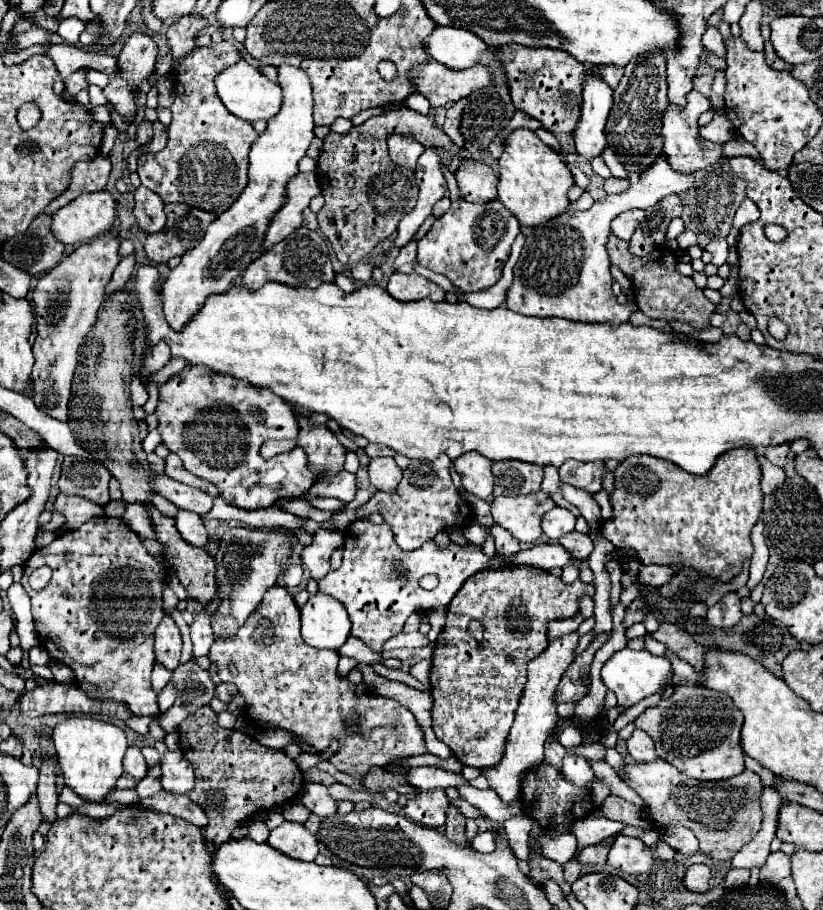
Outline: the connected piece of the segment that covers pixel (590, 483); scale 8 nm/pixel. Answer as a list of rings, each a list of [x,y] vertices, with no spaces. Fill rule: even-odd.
[[[566,462],[560,466],[560,478],[562,482],[582,488],[590,494],[596,494],[602,488],[602,476],[604,476],[604,464],[602,462]]]

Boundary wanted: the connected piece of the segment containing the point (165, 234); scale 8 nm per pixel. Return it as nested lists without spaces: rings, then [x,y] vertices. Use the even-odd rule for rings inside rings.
[[[166,204],[164,212],[168,218],[166,226],[146,238],[146,254],[154,264],[164,264],[172,256],[192,250],[204,236],[208,224],[216,220],[214,212],[202,212],[184,204]]]

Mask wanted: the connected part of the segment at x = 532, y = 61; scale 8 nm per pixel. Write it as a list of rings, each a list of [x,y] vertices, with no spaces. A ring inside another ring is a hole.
[[[498,46],[496,58],[504,66],[512,104],[516,106],[516,110],[522,112],[516,112],[512,116],[510,126],[490,142],[488,146],[490,158],[496,160],[502,154],[504,138],[506,134],[510,134],[512,128],[538,130],[544,124],[544,128],[550,130],[552,134],[570,134],[574,130],[574,122],[578,122],[578,110],[582,106],[582,86],[586,78],[586,68],[576,58],[570,58],[570,54],[564,54],[562,50],[530,46]]]

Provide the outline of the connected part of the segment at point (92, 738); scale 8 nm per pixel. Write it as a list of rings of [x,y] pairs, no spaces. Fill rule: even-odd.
[[[68,716],[54,728],[52,740],[58,752],[64,786],[74,790],[86,802],[104,802],[108,792],[116,788],[116,780],[122,776],[122,756],[128,748],[124,730],[94,718]]]

